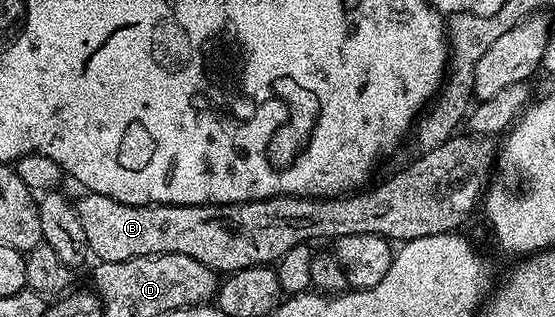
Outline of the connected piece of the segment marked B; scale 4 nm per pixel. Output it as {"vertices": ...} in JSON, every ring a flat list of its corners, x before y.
{"vertices":[[476,134,454,135,452,140,443,142,439,146,430,148,420,153,414,164,406,166,402,172,394,174,390,180,385,180,382,184,377,185,371,192,366,191,364,194,349,194,344,198,310,198,307,196,272,196,266,200,252,200,246,204,124,204,115,198,107,198,98,192,89,192,80,201,76,201,75,207,79,216,79,222,83,222,83,230,87,230,87,242,89,243,89,251,98,261,106,260,107,262,127,262,131,258,143,258,144,256,162,256,163,254,187,254,187,258,195,258,195,262,203,262,203,266,212,268,218,274,228,274,230,272,238,272,244,268,259,268,262,266,276,265,283,254,287,254,287,250,291,250,291,246,299,246,306,242,314,242,313,240,329,240,339,236,350,236,351,234,379,234,385,237,390,242,404,242,406,240,414,240,415,238,427,238,435,234,443,234,444,232,458,231,462,226,461,223,472,214,473,211,478,211,479,205,483,200,483,193,491,179,491,173,495,168,495,144,492,139]]}

